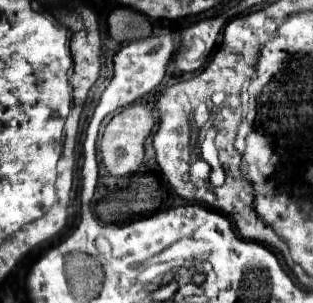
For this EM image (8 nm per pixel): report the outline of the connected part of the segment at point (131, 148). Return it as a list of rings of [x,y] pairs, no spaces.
[[[129,104],[125,108],[121,108],[119,114],[115,114],[111,118],[111,122],[105,126],[101,146],[99,146],[101,148],[101,162],[111,176],[115,176],[115,178],[131,176],[133,172],[137,172],[141,168],[141,164],[143,164],[143,142],[151,134],[153,126],[155,126],[155,120],[153,120],[151,110],[141,106],[141,104]]]

